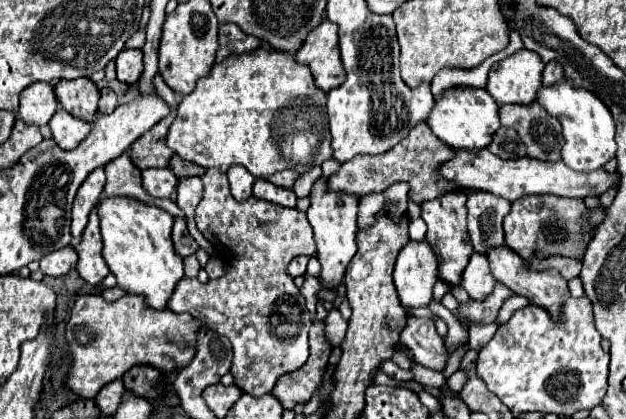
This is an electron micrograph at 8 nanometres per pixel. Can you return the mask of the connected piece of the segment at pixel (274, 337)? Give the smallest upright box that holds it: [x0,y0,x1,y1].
[168,169,316,397]

